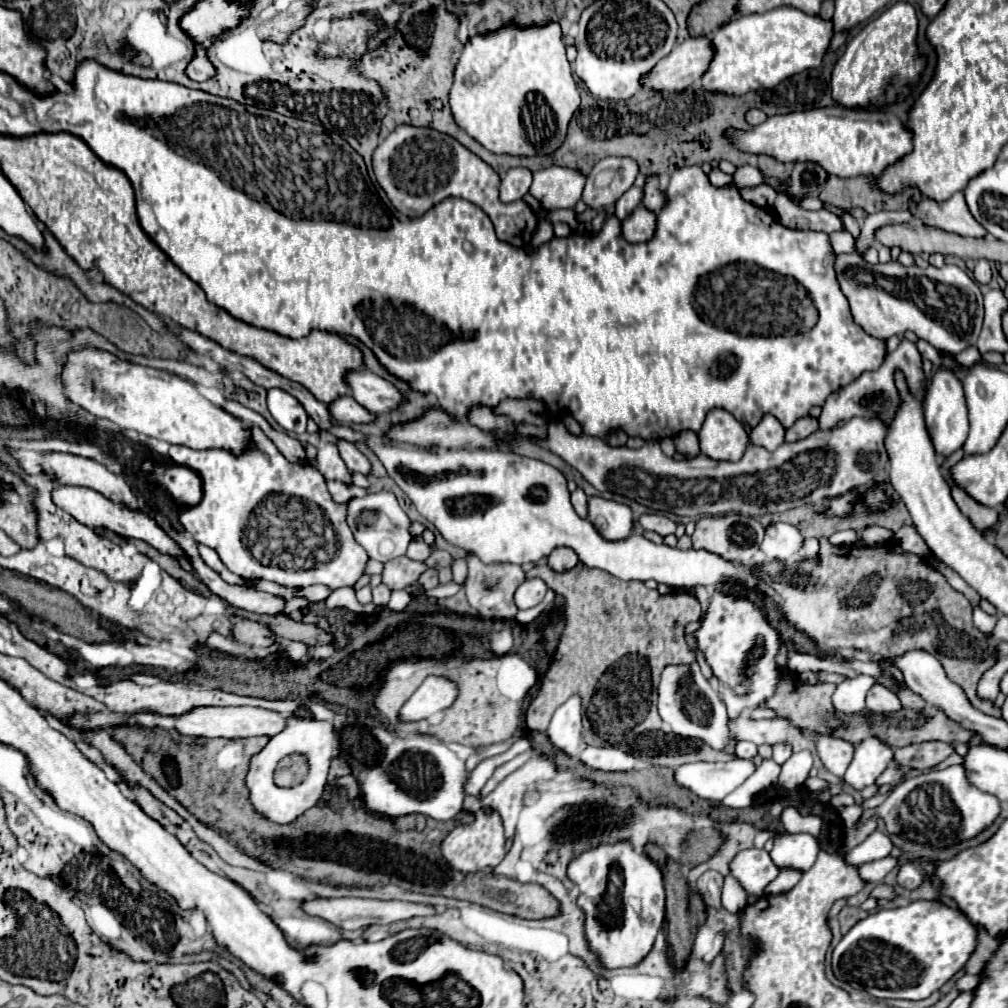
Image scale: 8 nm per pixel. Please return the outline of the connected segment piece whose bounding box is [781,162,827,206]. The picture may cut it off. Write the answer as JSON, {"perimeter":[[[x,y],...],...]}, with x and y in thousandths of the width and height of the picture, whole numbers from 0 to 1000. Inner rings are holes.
{"perimeter":[[[791,161],[783,177],[775,181],[775,190],[785,196],[787,202],[795,202],[797,196],[820,179],[820,171],[807,161]]]}

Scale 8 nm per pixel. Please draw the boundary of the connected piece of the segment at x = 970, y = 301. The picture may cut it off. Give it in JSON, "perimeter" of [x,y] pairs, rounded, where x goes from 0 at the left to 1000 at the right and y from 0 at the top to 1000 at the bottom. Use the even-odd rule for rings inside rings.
{"perimeter":[[[830,252],[828,254],[828,270],[830,270],[830,280],[838,296],[842,298],[846,317],[864,333],[868,335],[884,335],[886,331],[896,333],[898,327],[906,327],[912,335],[920,337],[924,343],[930,347],[947,351],[953,349],[969,339],[969,333],[973,329],[975,321],[975,292],[971,290],[971,284],[949,264],[936,264],[936,266],[926,266],[922,264],[920,268],[912,264],[898,266],[892,260],[882,260],[882,262],[862,262],[858,260],[852,252]]]}

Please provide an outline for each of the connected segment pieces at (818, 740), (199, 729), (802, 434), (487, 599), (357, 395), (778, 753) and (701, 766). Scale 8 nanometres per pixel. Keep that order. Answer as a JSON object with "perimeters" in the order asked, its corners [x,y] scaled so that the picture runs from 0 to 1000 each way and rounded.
{"perimeters":[[[[807,730],[807,736],[811,738],[813,744],[813,752],[816,756],[816,760],[826,766],[828,770],[836,772],[844,752],[846,752],[846,738],[826,732],[826,730]]],[[[193,700],[188,706],[182,706],[174,710],[174,722],[178,728],[184,730],[201,730],[201,732],[245,732],[245,730],[271,730],[287,718],[287,710],[263,704],[263,702],[249,702],[249,700],[237,700],[237,702],[219,702],[219,700]]],[[[801,413],[801,415],[791,417],[791,419],[787,421],[787,425],[783,425],[783,427],[781,427],[779,437],[781,437],[781,438],[791,438],[791,437],[795,437],[795,435],[801,435],[801,433],[803,433],[803,431],[807,431],[809,427],[813,427],[811,417],[809,417],[809,415],[805,415],[805,413]]],[[[473,552],[463,554],[465,569],[461,575],[461,587],[465,601],[475,607],[477,613],[483,615],[509,615],[513,609],[513,601],[509,597],[511,583],[521,575],[521,567],[515,560],[479,560]]],[[[362,365],[344,369],[340,377],[346,383],[346,391],[352,395],[352,399],[356,399],[366,409],[386,409],[398,399],[398,391],[390,381]]],[[[771,738],[771,742],[767,742],[767,754],[775,760],[785,750],[785,746],[785,738]]],[[[721,754],[721,756],[688,756],[676,758],[668,764],[668,772],[674,780],[689,786],[693,792],[715,796],[723,786],[737,778],[749,764],[745,754]]]]}

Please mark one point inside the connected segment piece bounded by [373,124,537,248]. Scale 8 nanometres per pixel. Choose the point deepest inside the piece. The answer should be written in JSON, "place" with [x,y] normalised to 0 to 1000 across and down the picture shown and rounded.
{"place":[414,166]}

